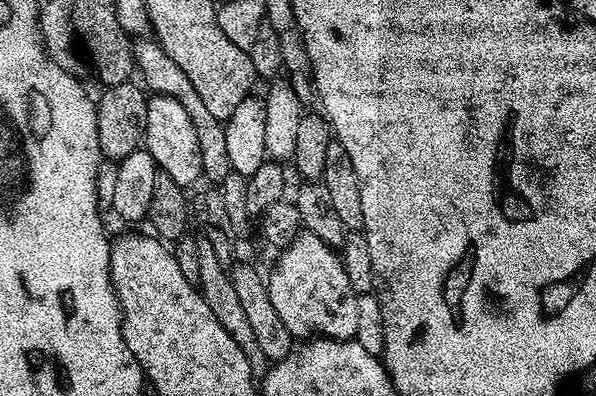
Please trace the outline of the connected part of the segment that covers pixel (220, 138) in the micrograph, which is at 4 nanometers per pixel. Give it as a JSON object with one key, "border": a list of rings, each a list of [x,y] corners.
{"border":[[[141,38],[134,43],[133,62],[139,76],[142,76],[140,79],[143,81],[144,87],[150,93],[175,98],[175,102],[179,102],[183,106],[183,110],[187,110],[191,122],[195,124],[195,134],[199,138],[199,150],[203,158],[201,171],[204,179],[206,181],[208,179],[225,180],[231,176],[233,167],[231,166],[231,158],[227,158],[227,138],[225,137],[224,123],[207,111],[207,106],[200,100],[195,86],[191,86],[187,74],[183,74],[183,70],[179,70],[179,66],[175,66],[175,62],[171,62],[169,55],[153,38]]]}

